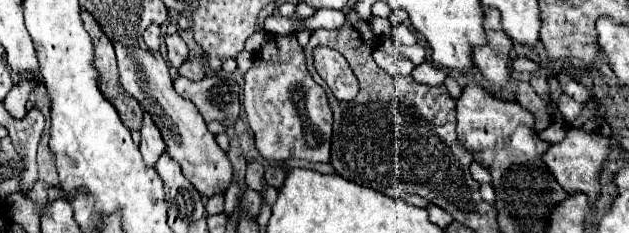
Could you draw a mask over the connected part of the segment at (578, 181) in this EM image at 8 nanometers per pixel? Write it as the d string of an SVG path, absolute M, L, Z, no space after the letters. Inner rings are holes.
M569 127L567 129L567 135L563 141L551 145L543 159L545 159L545 165L549 167L549 171L553 171L553 177L557 179L557 183L567 191L567 193L575 193L575 191L581 191L585 195L589 195L591 199L597 199L599 197L599 171L601 171L601 165L605 163L609 155L609 139L603 137L601 133L589 133L585 129L573 129Z

